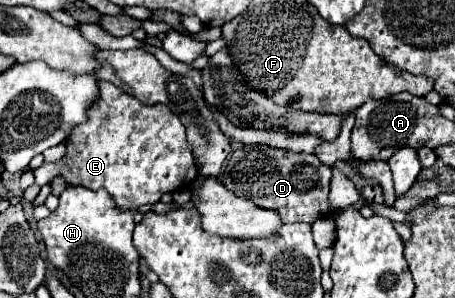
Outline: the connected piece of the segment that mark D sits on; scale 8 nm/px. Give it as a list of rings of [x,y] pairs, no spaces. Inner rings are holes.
[[[269,145],[239,147],[229,155],[225,171],[221,175],[221,181],[229,191],[237,193],[237,197],[249,199],[251,203],[263,209],[277,211],[283,223],[297,223],[297,221],[313,223],[319,217],[327,217],[329,179],[331,179],[331,169],[323,165],[315,155],[293,153]]]

